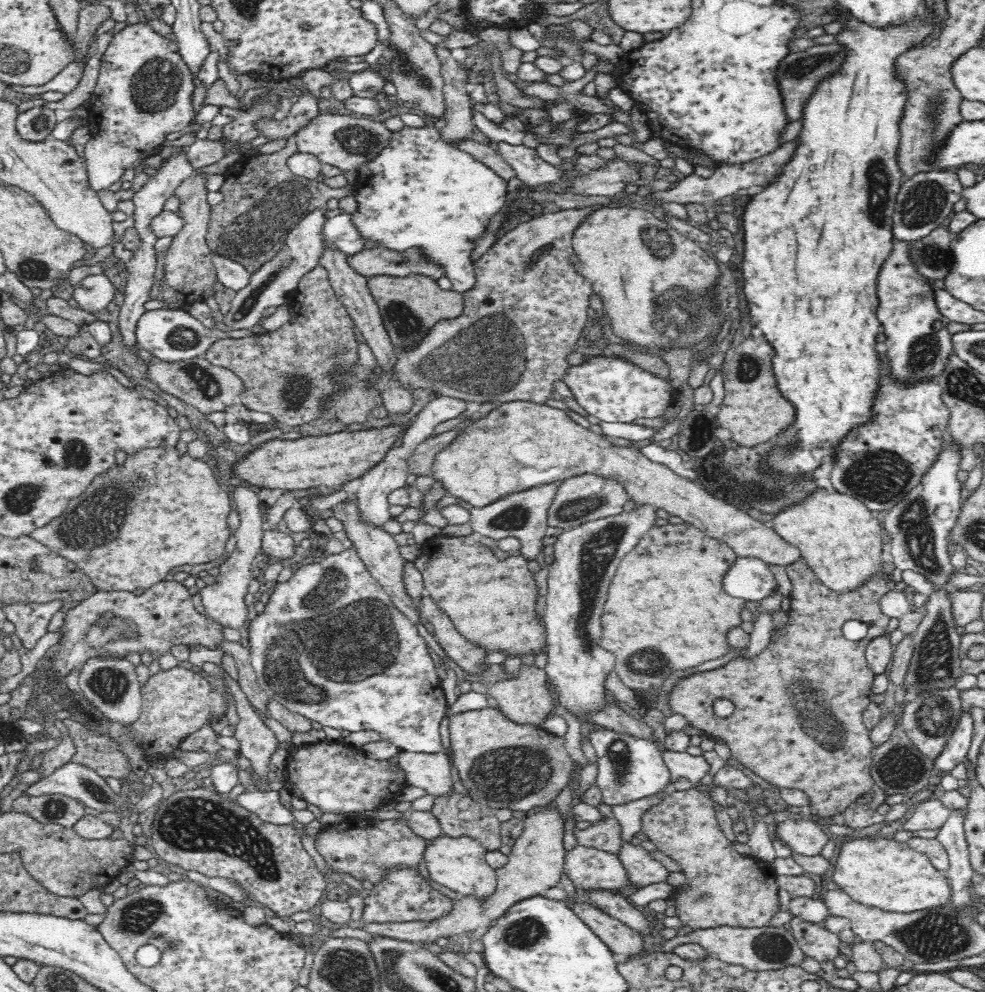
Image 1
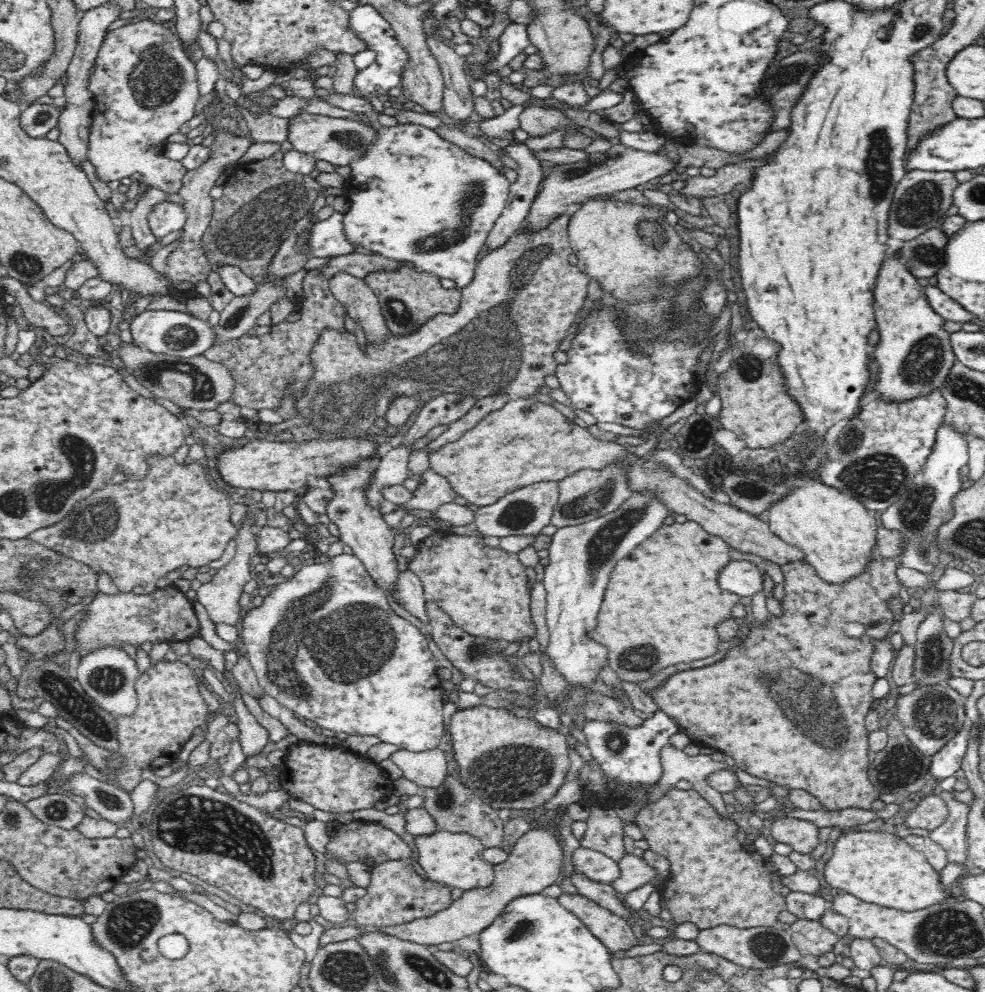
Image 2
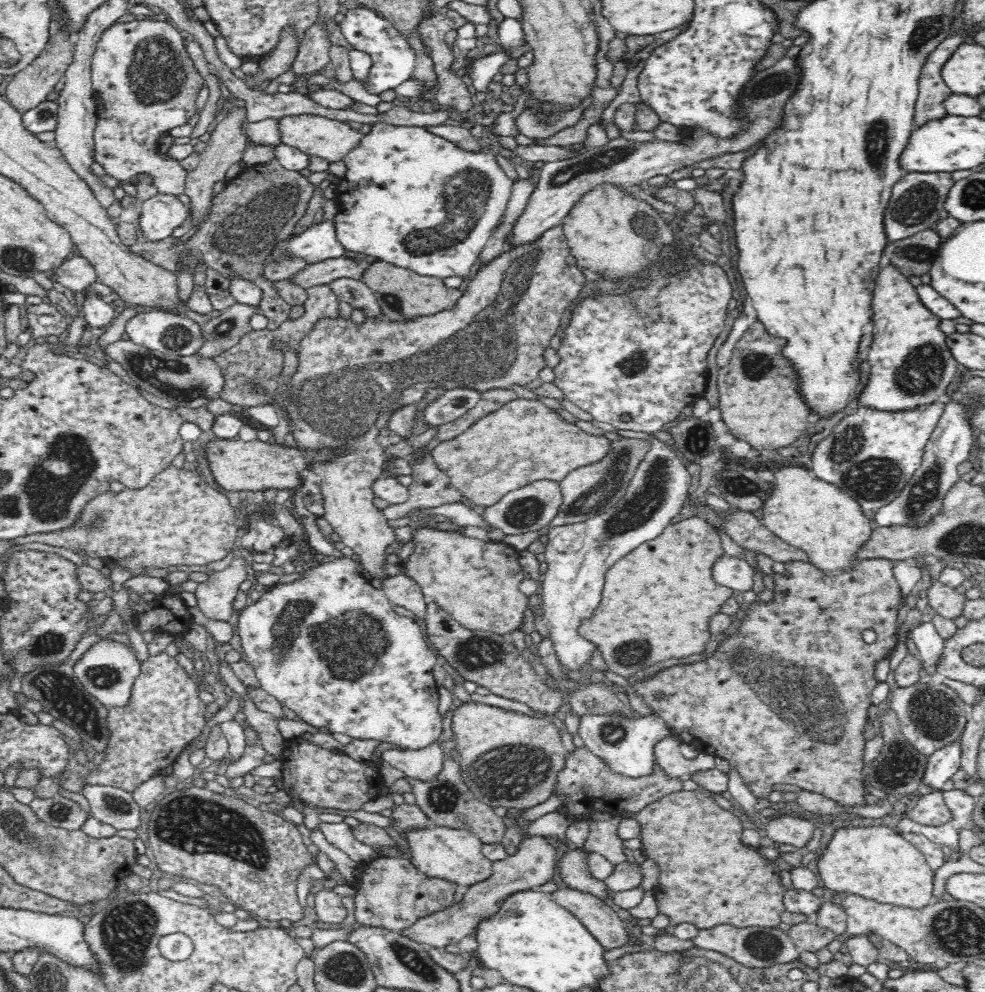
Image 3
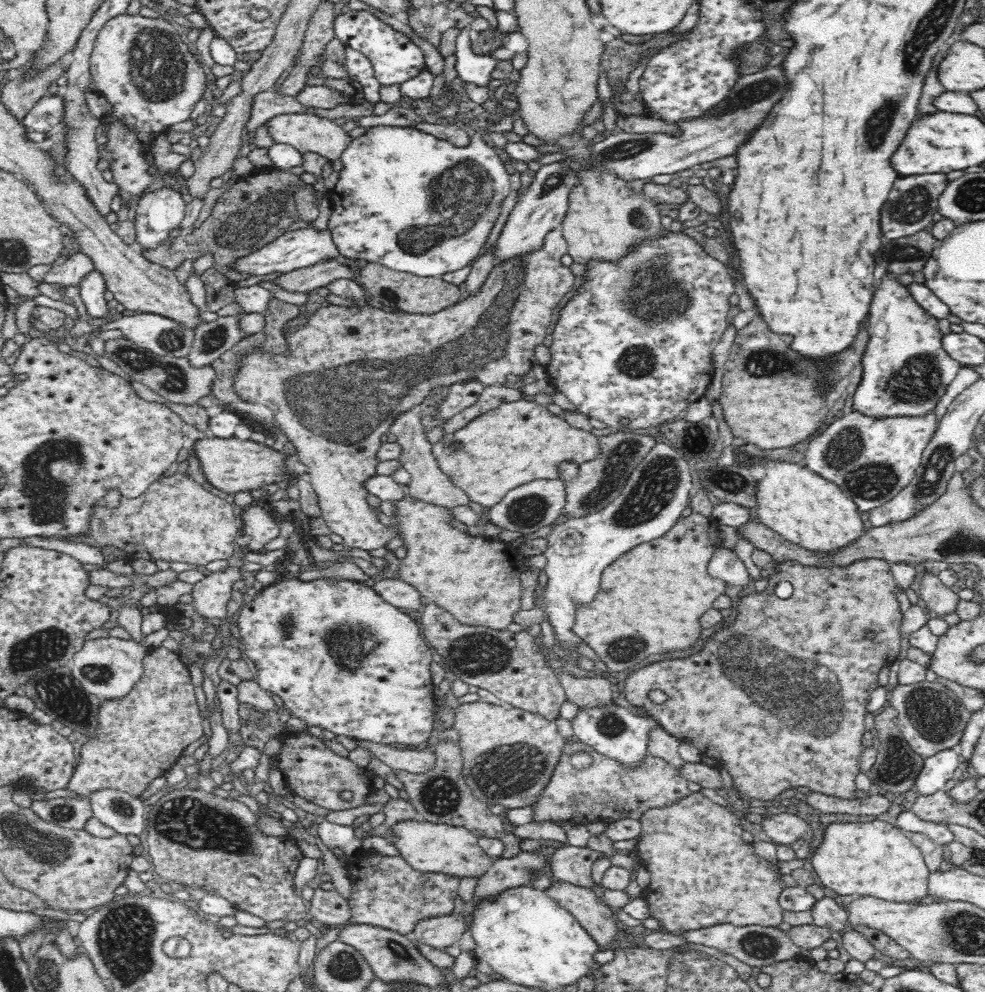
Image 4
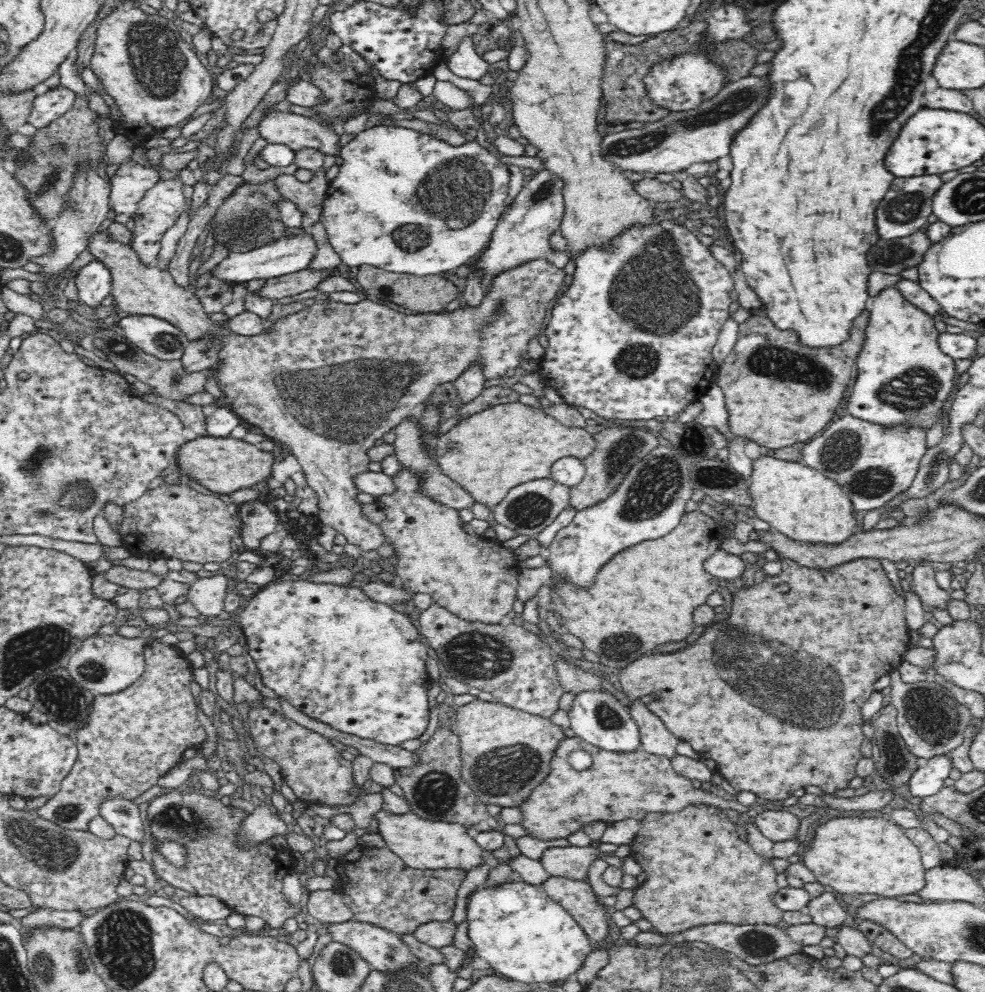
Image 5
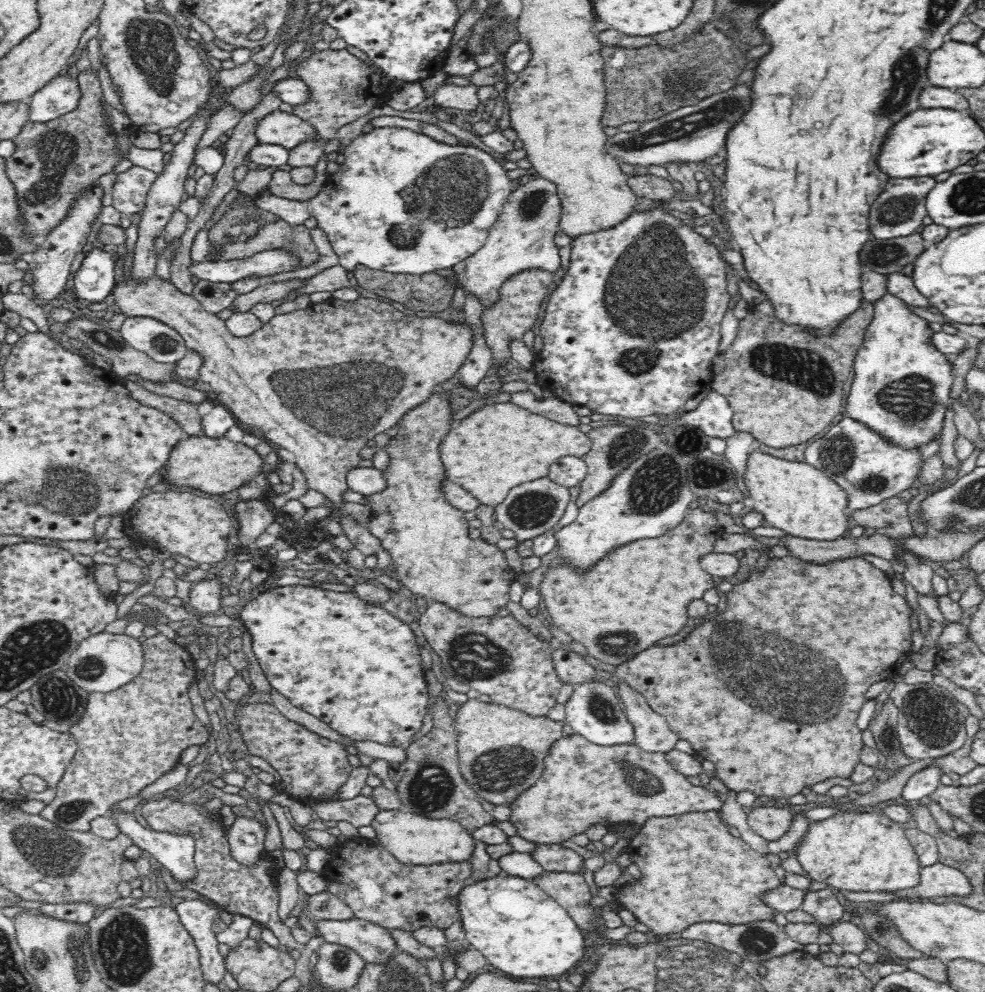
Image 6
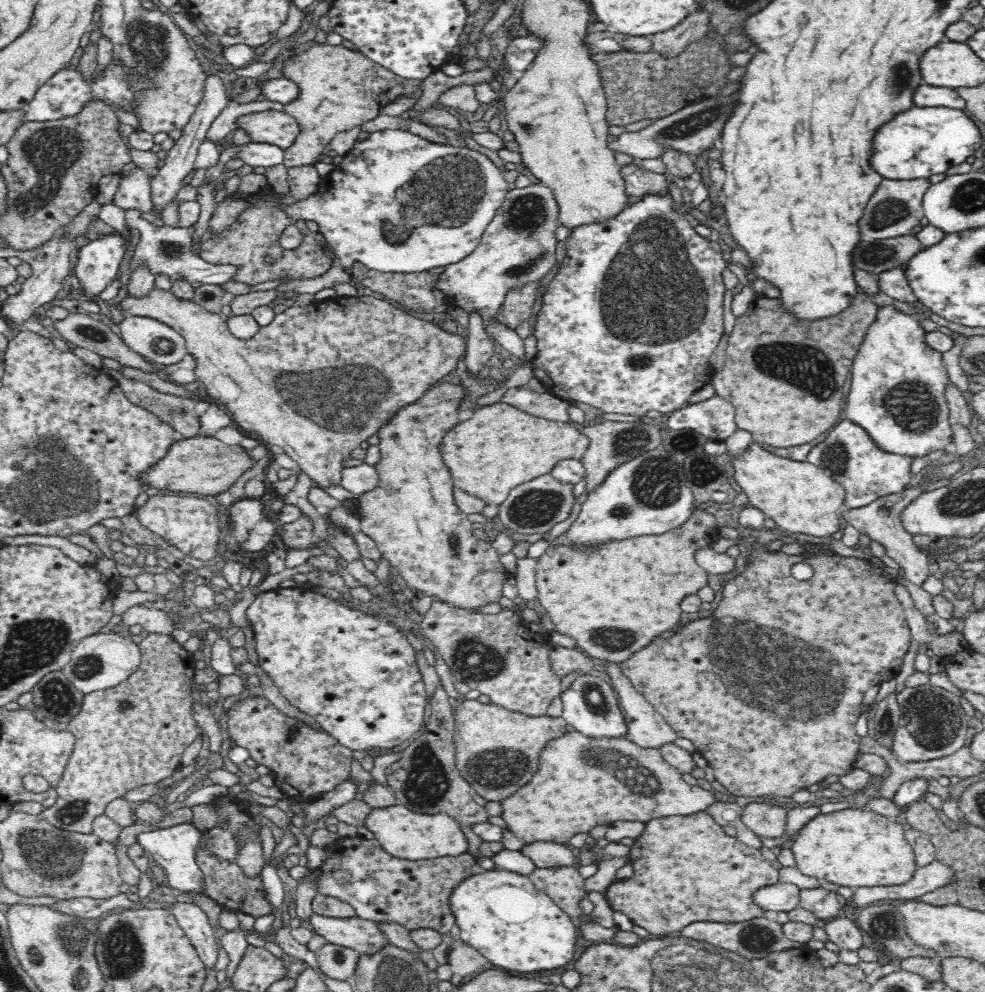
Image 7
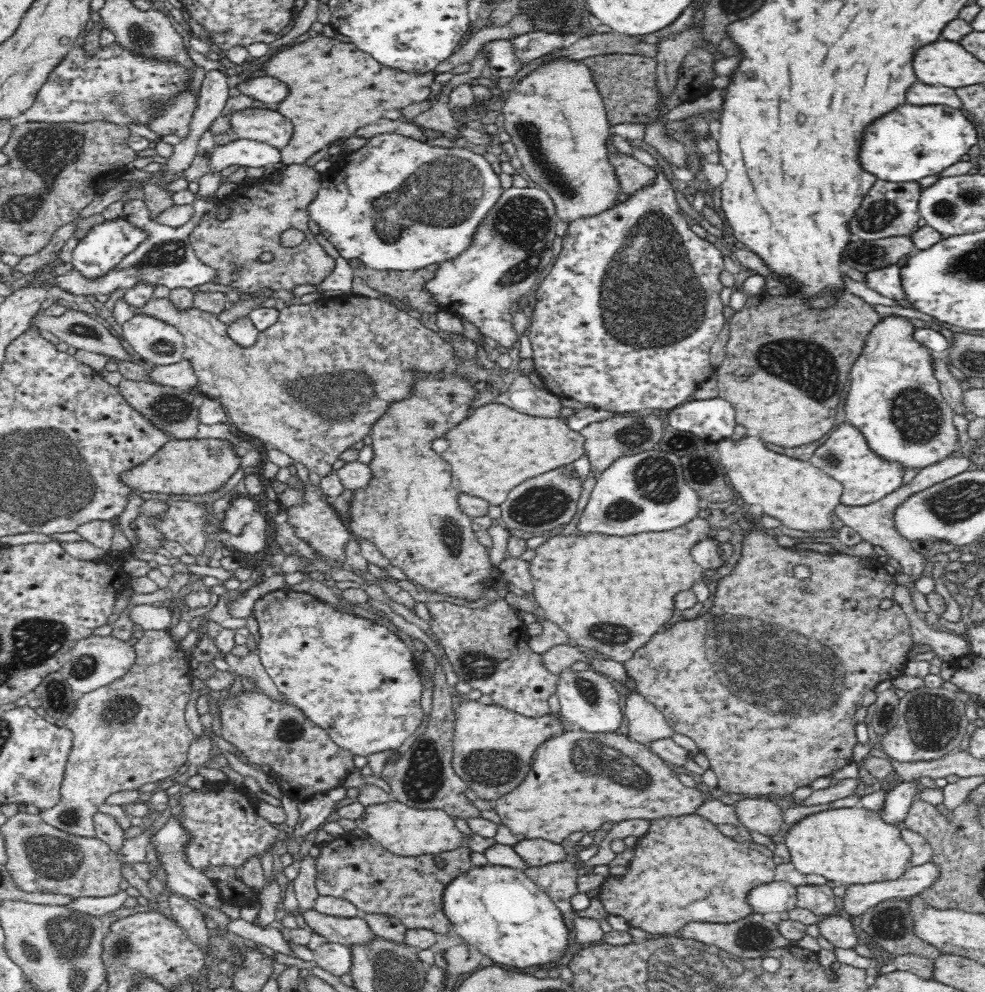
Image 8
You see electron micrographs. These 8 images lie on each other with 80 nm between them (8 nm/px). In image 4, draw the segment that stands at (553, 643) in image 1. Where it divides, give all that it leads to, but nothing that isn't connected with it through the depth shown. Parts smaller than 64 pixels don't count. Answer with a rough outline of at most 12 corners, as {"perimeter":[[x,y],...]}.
{"perimeter":[[656,443],[620,494],[547,538],[545,612],[575,652],[574,604],[634,546],[664,536],[692,490]]}

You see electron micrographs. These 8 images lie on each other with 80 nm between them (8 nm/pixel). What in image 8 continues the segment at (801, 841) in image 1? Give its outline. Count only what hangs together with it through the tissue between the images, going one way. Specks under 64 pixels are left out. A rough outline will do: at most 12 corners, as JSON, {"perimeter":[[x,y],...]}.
{"perimeter":[[757,797],[732,804],[747,829],[780,836],[781,809]]}

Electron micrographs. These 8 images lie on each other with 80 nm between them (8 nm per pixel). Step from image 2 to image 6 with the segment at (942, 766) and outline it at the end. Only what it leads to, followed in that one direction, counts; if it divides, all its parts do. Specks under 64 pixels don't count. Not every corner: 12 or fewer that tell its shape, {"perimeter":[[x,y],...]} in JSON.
{"perimeter":[[926,767],[903,787],[899,802],[927,801],[941,785],[940,767]]}

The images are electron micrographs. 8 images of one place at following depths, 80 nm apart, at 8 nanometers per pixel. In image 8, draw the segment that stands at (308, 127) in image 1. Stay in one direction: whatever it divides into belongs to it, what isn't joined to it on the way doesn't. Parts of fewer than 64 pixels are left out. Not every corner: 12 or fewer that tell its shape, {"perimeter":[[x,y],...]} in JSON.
{"perimeter":[[266,108],[235,111],[238,138],[278,150],[294,132],[290,120]]}

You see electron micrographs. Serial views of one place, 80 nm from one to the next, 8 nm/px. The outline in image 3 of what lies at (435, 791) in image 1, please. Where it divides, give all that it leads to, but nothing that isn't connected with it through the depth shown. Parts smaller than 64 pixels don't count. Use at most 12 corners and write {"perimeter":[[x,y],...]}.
{"perimeter":[[442,748],[384,750],[380,760],[426,781],[442,770]]}

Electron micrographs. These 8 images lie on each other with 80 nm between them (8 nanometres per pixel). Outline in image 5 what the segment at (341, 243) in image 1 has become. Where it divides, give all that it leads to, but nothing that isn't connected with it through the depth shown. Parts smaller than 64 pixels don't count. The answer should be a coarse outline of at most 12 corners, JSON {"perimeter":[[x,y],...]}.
{"perimeter":[[306,235],[245,253],[230,252],[209,272],[237,283],[304,270],[316,254]]}

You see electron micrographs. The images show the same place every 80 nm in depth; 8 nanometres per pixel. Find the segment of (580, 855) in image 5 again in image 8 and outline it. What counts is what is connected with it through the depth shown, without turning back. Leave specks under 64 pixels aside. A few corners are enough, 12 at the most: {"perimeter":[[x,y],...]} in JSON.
{"perimeter":[[520,839],[512,848],[528,867],[563,862],[560,844]]}

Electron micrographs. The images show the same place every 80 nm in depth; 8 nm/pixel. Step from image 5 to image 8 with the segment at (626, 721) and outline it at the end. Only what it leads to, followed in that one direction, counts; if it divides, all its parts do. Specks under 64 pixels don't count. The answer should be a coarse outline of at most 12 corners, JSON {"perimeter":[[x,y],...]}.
{"perimeter":[[568,666],[555,693],[565,723],[610,733],[622,722],[608,675]]}

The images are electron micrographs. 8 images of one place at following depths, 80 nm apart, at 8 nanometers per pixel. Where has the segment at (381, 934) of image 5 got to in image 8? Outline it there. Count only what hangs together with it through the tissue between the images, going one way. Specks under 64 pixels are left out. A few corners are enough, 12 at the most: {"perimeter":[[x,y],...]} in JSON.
{"perimeter":[[306,910],[306,925],[327,942],[349,946],[376,938],[361,916]]}

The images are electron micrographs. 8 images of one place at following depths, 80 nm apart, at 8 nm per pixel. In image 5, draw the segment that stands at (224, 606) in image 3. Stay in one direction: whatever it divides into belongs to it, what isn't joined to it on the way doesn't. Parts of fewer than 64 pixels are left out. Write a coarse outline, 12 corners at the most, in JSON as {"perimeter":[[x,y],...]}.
{"perimeter":[[227,572],[191,583],[188,600],[218,617],[233,576]]}

